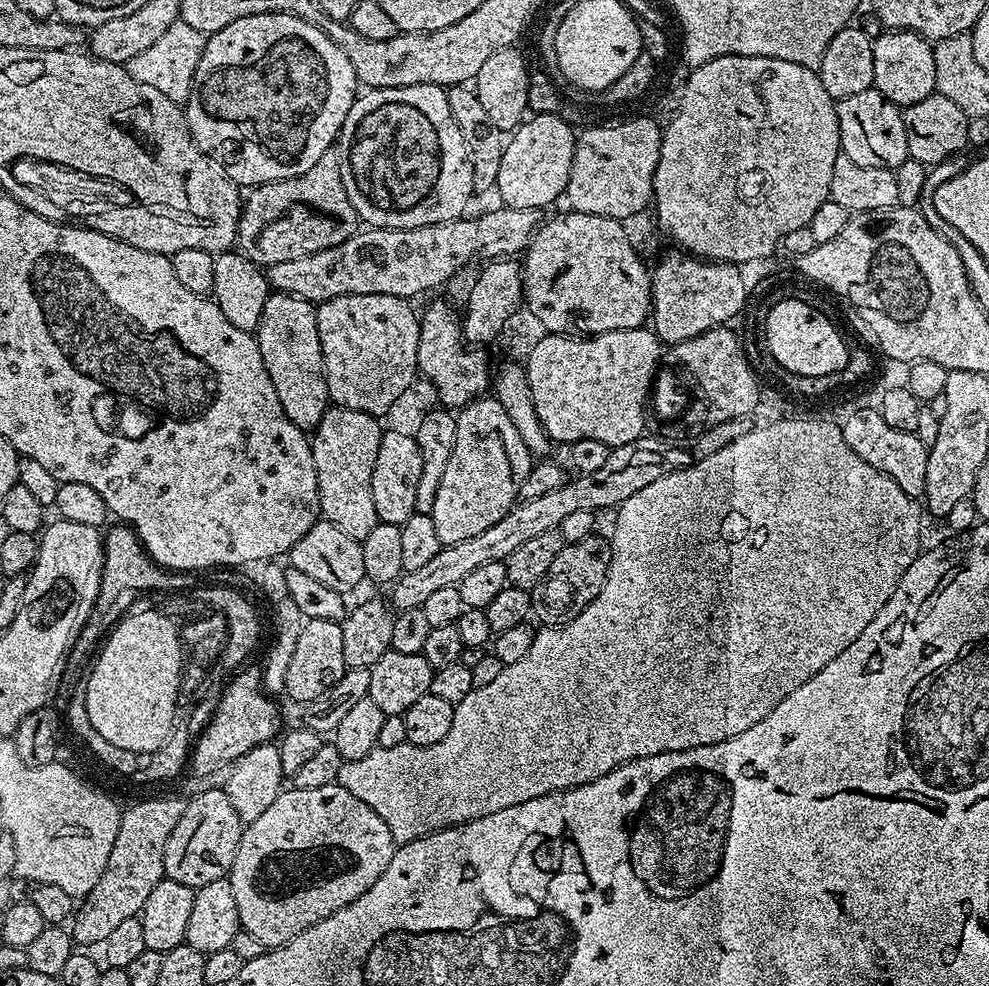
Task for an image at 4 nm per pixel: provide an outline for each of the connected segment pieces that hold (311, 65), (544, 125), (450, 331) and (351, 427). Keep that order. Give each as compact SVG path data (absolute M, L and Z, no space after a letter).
M281 12L254 14L246 18L238 18L238 22L230 22L230 26L211 33L205 39L202 58L192 75L192 89L188 91L186 101L188 129L193 142L224 171L225 176L232 179L233 184L255 186L266 182L278 182L286 178L294 178L298 174L306 174L306 170L310 170L314 162L325 159L329 155L328 147L334 142L337 143L340 129L343 128L350 114L350 106L358 98L356 88L358 89L358 81L354 66L350 66L350 58L346 58L344 51L320 29L319 24L311 24L302 18Z
M550 114L529 115L524 123L507 137L502 154L502 166L498 166L498 178L495 191L500 192L503 207L505 208L539 208L547 209L547 204L552 204L556 199L565 195L570 166L576 149L577 133L573 125L566 123L562 118Z
M447 303L432 304L420 316L418 338L418 369L435 386L439 403L452 410L459 410L473 400L481 399L490 388L490 368L484 365L479 351L466 343L459 315Z
M332 406L310 436L314 470L318 474L321 517L361 542L378 523L370 482L374 478L374 461L378 459L378 446L382 446L384 434L385 429L377 417L362 410Z

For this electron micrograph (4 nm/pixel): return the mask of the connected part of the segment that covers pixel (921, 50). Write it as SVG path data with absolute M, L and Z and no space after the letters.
M885 30L872 41L874 50L874 82L881 94L903 110L922 102L922 98L936 92L934 78L934 47L917 32Z

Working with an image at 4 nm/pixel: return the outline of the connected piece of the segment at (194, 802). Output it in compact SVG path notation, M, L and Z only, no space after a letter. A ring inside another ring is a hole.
M223 788L191 797L184 805L182 818L178 818L178 826L174 826L166 842L165 877L194 890L206 886L206 882L225 879L232 870L241 831L238 814L234 814L234 806L230 806L230 798L226 798Z

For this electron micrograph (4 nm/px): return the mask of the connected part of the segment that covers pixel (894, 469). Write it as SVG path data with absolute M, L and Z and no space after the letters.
M876 406L854 409L845 420L842 420L840 429L842 438L846 438L846 446L850 446L850 450L854 450L858 458L862 458L862 462L870 462L874 470L882 470L882 474L894 478L894 482L898 482L898 486L902 486L902 490L906 490L908 496L923 497L926 490L926 462L929 449L915 432L898 430L895 426L888 425Z

